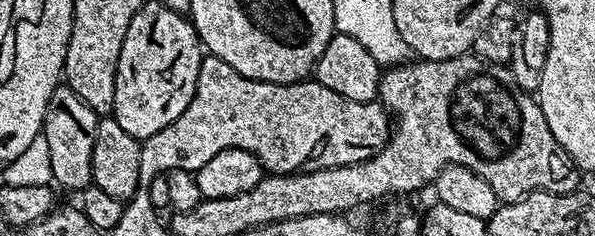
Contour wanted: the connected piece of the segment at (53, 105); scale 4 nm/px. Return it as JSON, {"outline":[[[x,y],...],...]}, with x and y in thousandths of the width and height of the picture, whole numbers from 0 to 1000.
{"outline":[[[101,360],[87,394],[71,508],[69,572],[81,597],[81,648],[87,661],[87,763],[99,797],[136,818],[155,775],[155,631],[161,614],[161,547],[168,492],[121,377]]]}

